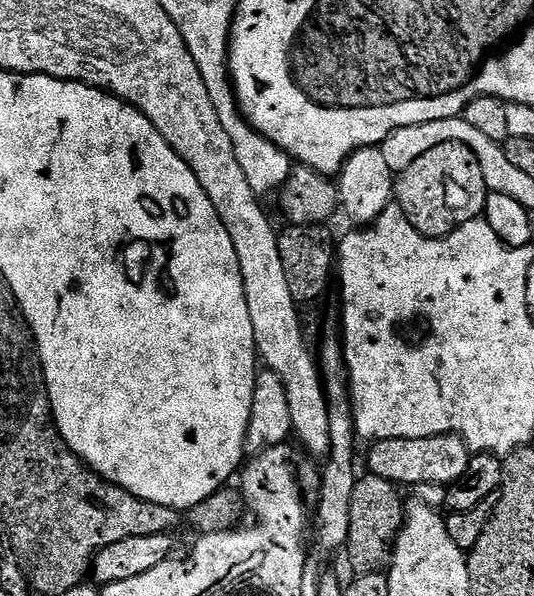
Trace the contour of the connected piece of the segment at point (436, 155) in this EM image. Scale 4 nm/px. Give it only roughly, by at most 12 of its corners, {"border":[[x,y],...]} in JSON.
{"border":[[449,141],[397,174],[394,201],[425,237],[486,211],[476,155]]}

